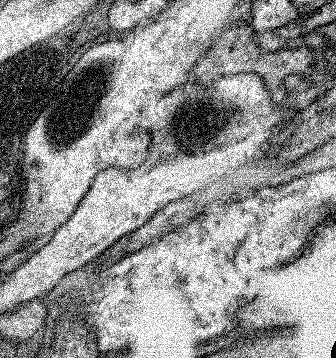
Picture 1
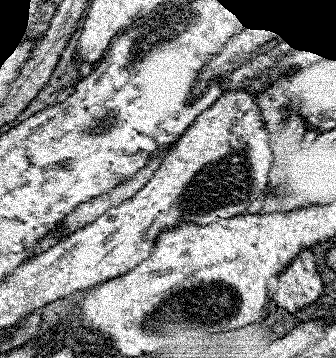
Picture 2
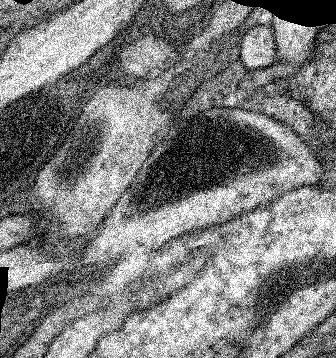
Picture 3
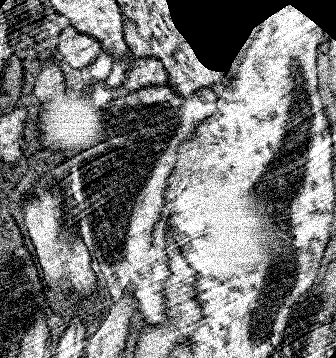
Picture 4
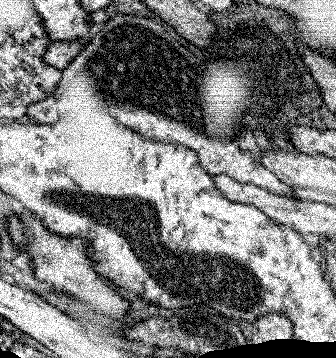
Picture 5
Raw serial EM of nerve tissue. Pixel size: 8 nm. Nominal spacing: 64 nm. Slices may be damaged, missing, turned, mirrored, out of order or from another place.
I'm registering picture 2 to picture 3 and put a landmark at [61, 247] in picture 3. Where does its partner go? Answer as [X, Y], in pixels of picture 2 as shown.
[89, 309]

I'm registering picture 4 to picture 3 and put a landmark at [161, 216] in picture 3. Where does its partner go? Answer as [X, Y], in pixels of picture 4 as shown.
[129, 244]

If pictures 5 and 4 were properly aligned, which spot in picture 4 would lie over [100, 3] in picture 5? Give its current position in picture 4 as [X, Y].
[100, 82]

